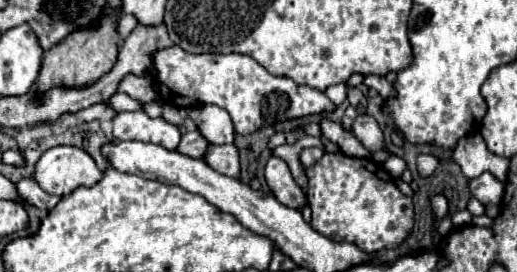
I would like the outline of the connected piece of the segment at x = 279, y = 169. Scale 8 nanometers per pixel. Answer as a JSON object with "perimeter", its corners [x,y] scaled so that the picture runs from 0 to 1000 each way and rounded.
{"perimeter":[[[522,574],[518,581],[518,603],[511,618],[511,647],[515,647],[515,669],[526,699],[526,713],[553,757],[561,765],[584,765],[592,728],[580,699],[580,684],[573,676],[565,632],[561,632],[561,610],[538,581],[538,574]]]}

